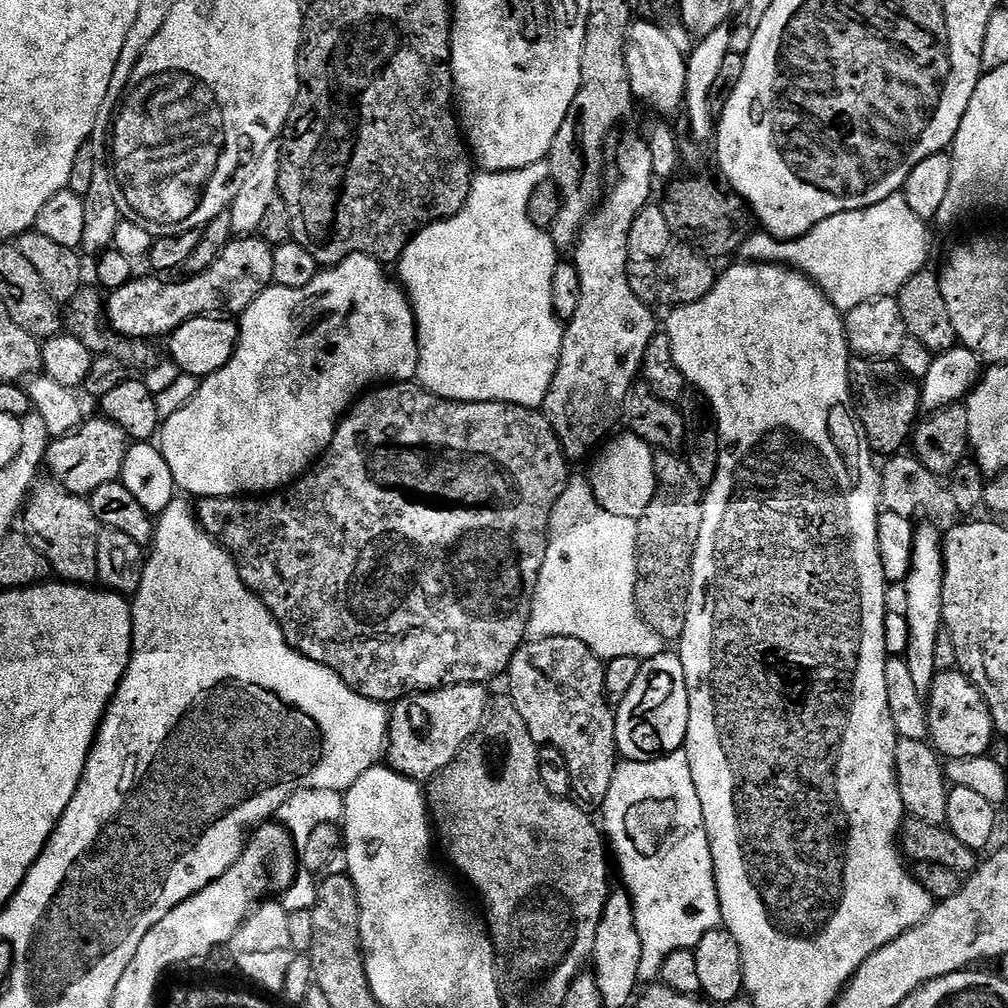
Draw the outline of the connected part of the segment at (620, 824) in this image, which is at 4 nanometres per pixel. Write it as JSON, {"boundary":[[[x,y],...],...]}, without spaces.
{"boundary":[[[672,752],[650,762],[624,760],[617,763],[614,782],[610,782],[610,794],[606,794],[602,815],[602,828],[615,867],[616,864],[620,867],[620,876],[625,884],[623,887],[632,897],[634,922],[642,946],[638,974],[641,981],[652,982],[659,977],[662,962],[666,962],[674,950],[695,949],[696,944],[702,942],[702,934],[722,924],[714,862],[710,854],[706,822],[702,818],[702,802],[698,798],[698,790],[694,790],[687,752]]]}

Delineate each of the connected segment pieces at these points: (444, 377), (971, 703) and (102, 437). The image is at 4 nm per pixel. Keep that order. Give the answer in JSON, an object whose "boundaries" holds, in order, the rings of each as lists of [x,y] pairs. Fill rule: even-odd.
{"boundaries":[[[[544,162],[509,172],[481,171],[473,179],[472,189],[464,209],[448,220],[440,220],[436,224],[429,224],[427,228],[421,228],[404,248],[398,261],[398,267],[400,267],[398,280],[404,291],[408,293],[408,300],[412,303],[412,309],[416,315],[416,337],[418,338],[416,380],[420,387],[434,393],[435,396],[441,396],[443,400],[461,400],[462,402],[506,402],[535,409],[543,405],[560,361],[565,325],[556,319],[554,306],[550,302],[550,278],[554,278],[554,270],[558,263],[558,257],[556,257],[558,249],[545,229],[534,226],[534,222],[530,222],[528,207],[530,194],[534,194],[536,187],[549,179],[548,165]]],[[[937,671],[926,693],[928,709],[928,740],[945,761],[965,760],[989,755],[994,729],[988,703],[980,691],[966,679],[963,672]]],[[[88,418],[76,431],[57,436],[49,443],[44,463],[47,471],[53,472],[49,473],[57,484],[70,494],[88,498],[94,490],[98,490],[98,486],[115,484],[120,480],[120,471],[129,447],[130,441],[122,426],[103,418]]]]}

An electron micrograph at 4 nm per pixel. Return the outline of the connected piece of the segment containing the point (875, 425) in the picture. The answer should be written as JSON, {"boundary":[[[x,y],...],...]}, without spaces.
{"boundary":[[[852,358],[848,362],[848,390],[864,439],[873,453],[880,458],[903,453],[922,412],[917,381],[909,380],[895,359]]]}

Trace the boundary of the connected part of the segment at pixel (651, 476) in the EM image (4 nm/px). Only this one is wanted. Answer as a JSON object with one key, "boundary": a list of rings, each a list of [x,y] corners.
{"boundary":[[[631,434],[623,435],[613,435],[595,453],[596,461],[593,462],[592,469],[586,476],[586,482],[592,487],[594,498],[600,503],[602,510],[610,514],[618,514],[618,518],[630,518],[637,521],[642,514],[646,514],[646,506],[650,506],[654,498],[656,452],[642,438]]]}

